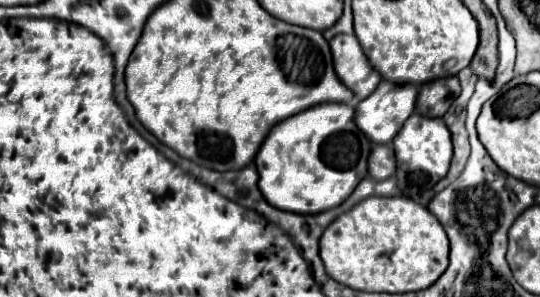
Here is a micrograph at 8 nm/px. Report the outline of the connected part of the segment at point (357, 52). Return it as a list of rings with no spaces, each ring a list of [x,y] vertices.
[[[338,34],[330,40],[334,70],[346,88],[352,90],[354,98],[360,102],[380,84],[382,76],[370,66],[362,52],[360,42],[352,34]]]

